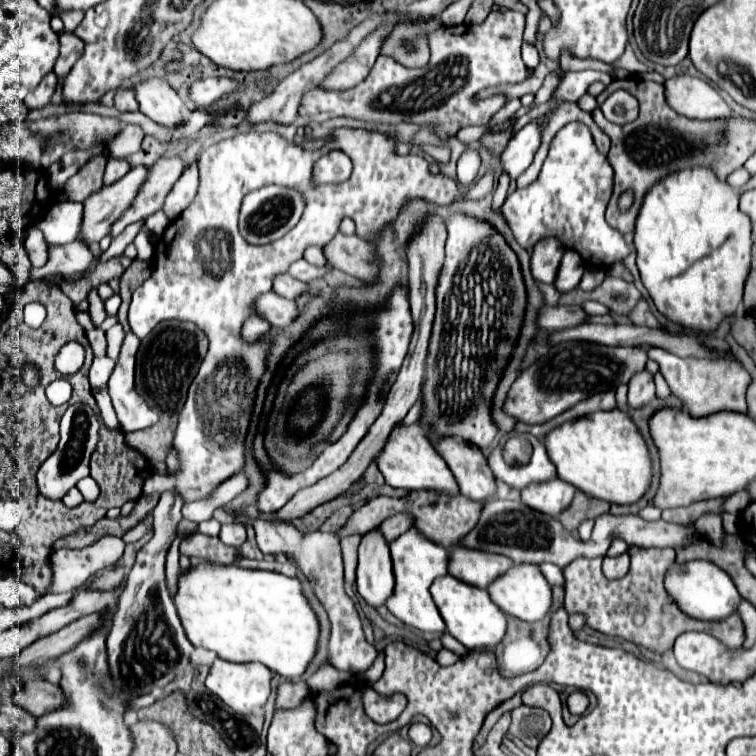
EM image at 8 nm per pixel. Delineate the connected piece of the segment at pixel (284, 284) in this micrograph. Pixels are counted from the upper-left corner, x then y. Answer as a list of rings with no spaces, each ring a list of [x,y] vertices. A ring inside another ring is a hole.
[[[282,274],[282,276],[274,278],[274,288],[272,290],[282,298],[294,300],[298,294],[302,294],[306,290],[306,284],[294,280],[290,274]]]

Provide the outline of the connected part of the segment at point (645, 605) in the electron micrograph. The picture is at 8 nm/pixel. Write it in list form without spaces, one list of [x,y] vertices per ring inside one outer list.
[[[630,546],[630,570],[620,580],[608,580],[602,572],[602,556],[596,560],[578,558],[564,568],[566,580],[566,612],[582,614],[590,628],[620,636],[636,646],[664,654],[670,650],[674,638],[686,630],[708,632],[714,638],[736,638],[736,646],[744,642],[744,626],[738,614],[728,616],[724,622],[700,622],[684,614],[664,588],[666,570],[674,564],[676,552],[672,548],[638,548]]]

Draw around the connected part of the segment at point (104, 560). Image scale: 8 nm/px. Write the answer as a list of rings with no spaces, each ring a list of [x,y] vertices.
[[[102,536],[86,548],[60,548],[52,556],[52,588],[48,592],[68,592],[80,588],[92,574],[112,566],[124,552],[124,540],[120,536]]]

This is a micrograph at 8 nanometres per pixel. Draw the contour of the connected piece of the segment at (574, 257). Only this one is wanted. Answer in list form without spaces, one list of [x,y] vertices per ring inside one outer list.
[[[566,250],[564,258],[562,258],[562,264],[560,264],[560,270],[558,270],[558,278],[556,278],[556,288],[561,293],[570,292],[578,286],[580,278],[582,278],[582,272],[584,272],[584,264],[582,264],[582,258],[578,256],[578,252],[574,250]]]

